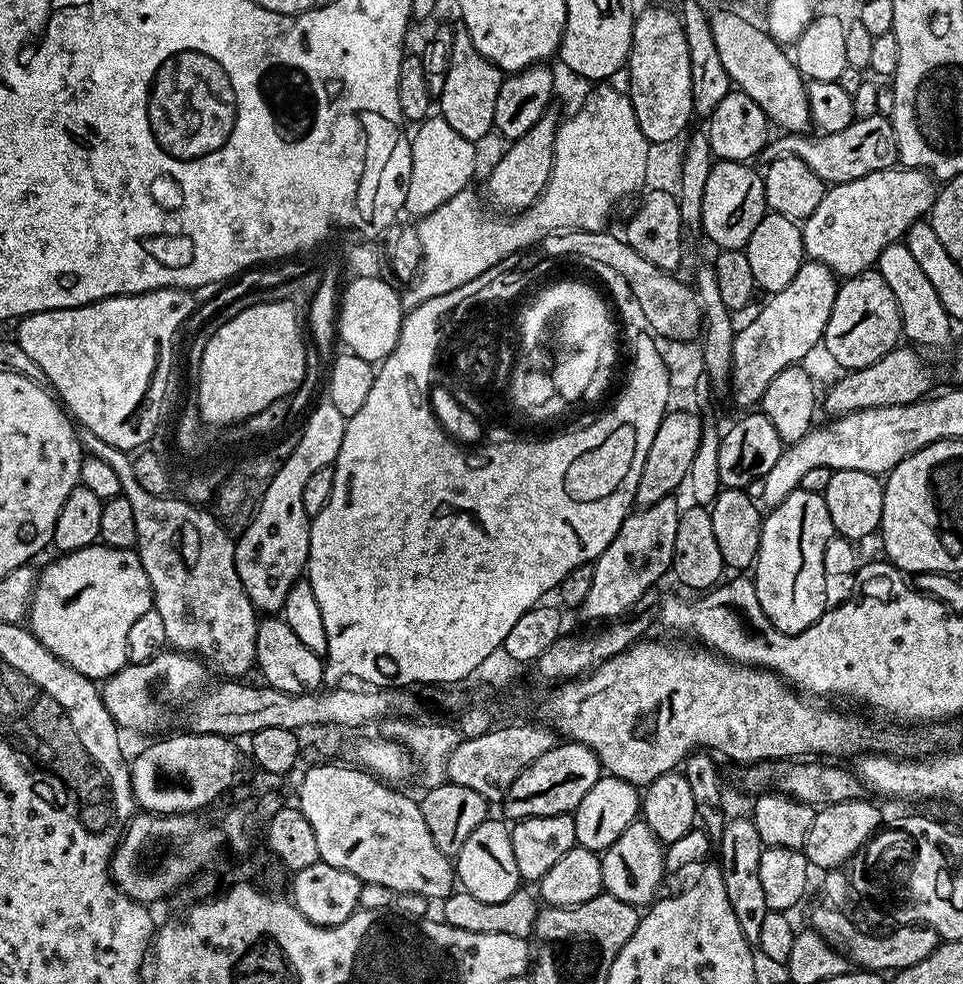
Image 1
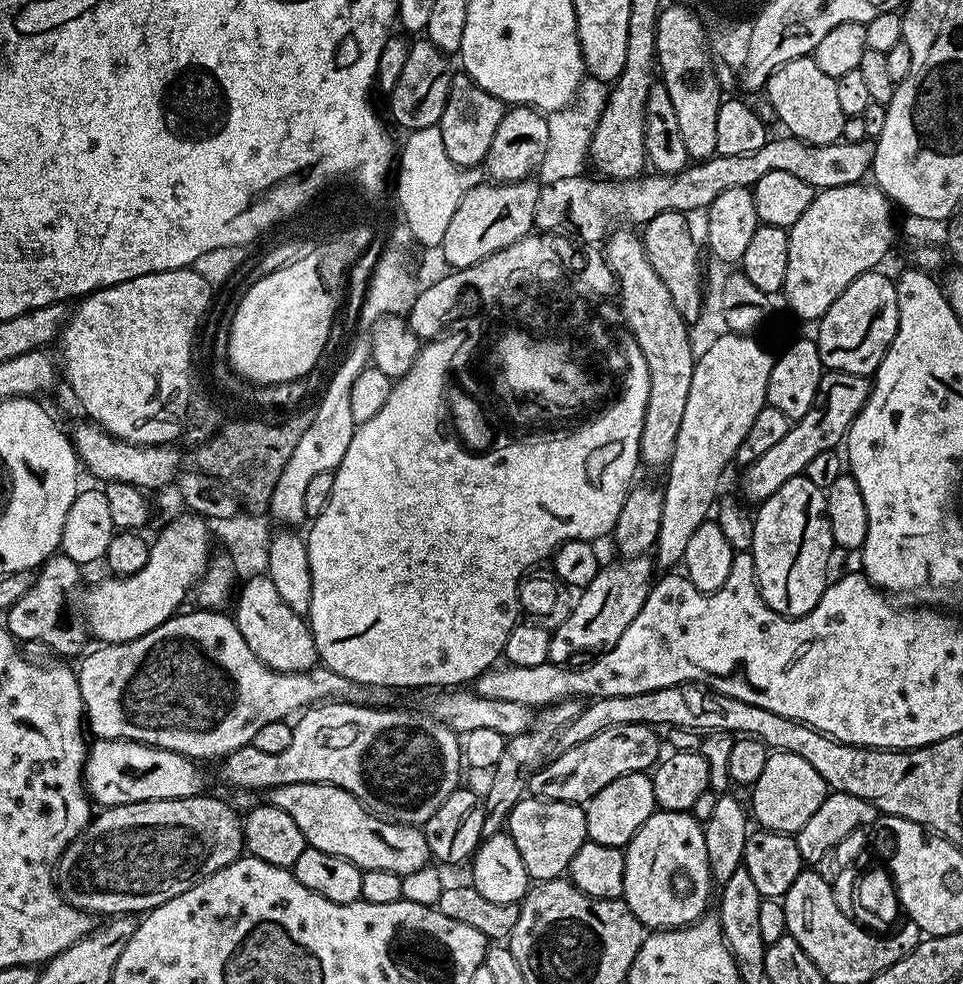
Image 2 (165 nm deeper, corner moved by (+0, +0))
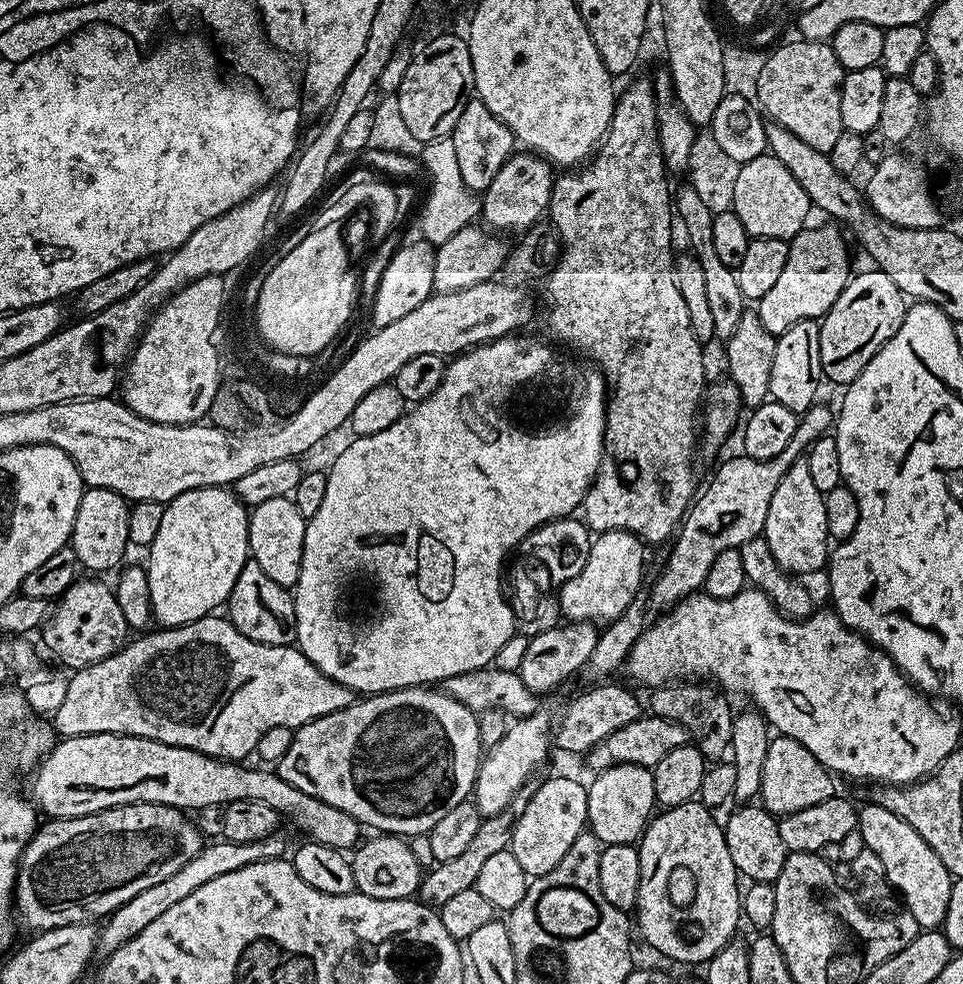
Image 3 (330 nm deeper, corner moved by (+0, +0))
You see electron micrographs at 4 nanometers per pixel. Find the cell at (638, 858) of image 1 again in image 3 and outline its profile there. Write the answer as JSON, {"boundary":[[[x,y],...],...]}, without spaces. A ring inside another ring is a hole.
{"boundary":[[[695,799],[673,808],[664,808],[661,813],[661,816],[660,813],[653,815],[648,821],[644,835],[638,841],[642,874],[634,920],[638,925],[639,935],[640,932],[644,935],[645,942],[654,951],[661,952],[680,964],[704,966],[710,958],[714,958],[714,954],[718,954],[718,950],[722,950],[722,946],[726,946],[737,935],[736,927],[742,924],[742,884],[730,858],[730,850],[726,850],[721,821],[712,817],[712,808]]]}

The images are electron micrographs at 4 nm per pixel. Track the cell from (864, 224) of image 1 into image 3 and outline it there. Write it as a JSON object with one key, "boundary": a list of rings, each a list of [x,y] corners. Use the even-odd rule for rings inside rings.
{"boundary":[[[805,227],[804,231],[792,237],[782,275],[755,305],[756,316],[771,336],[780,336],[792,324],[803,320],[819,321],[830,306],[838,302],[838,294],[842,294],[850,279],[848,248],[844,245],[844,236],[838,230],[840,228],[812,227]]]}

